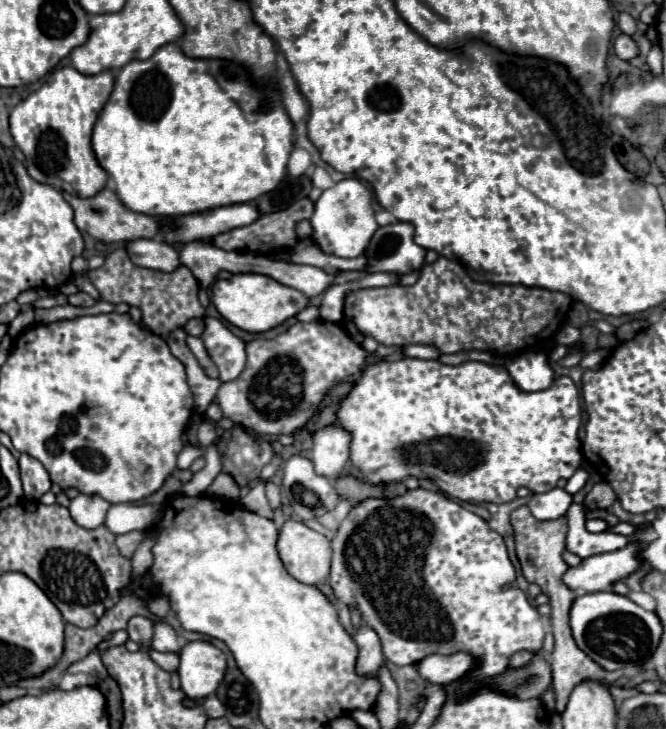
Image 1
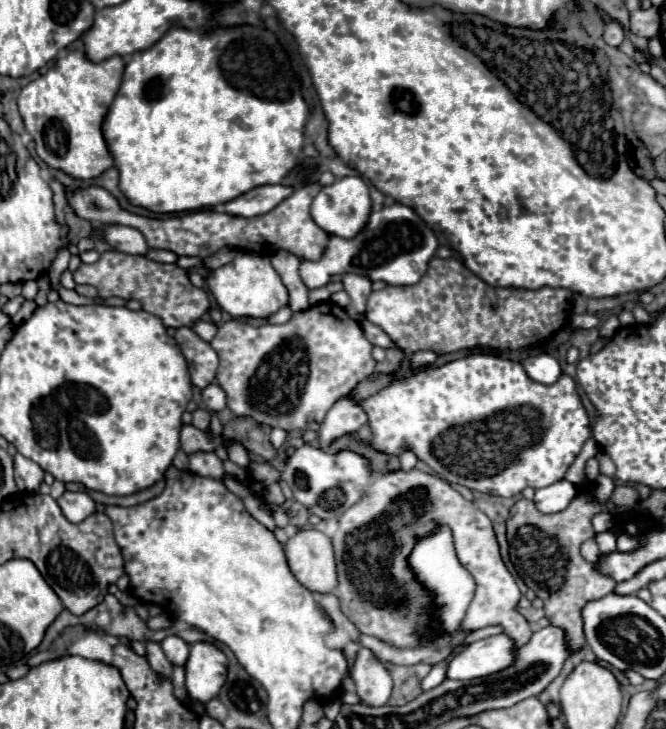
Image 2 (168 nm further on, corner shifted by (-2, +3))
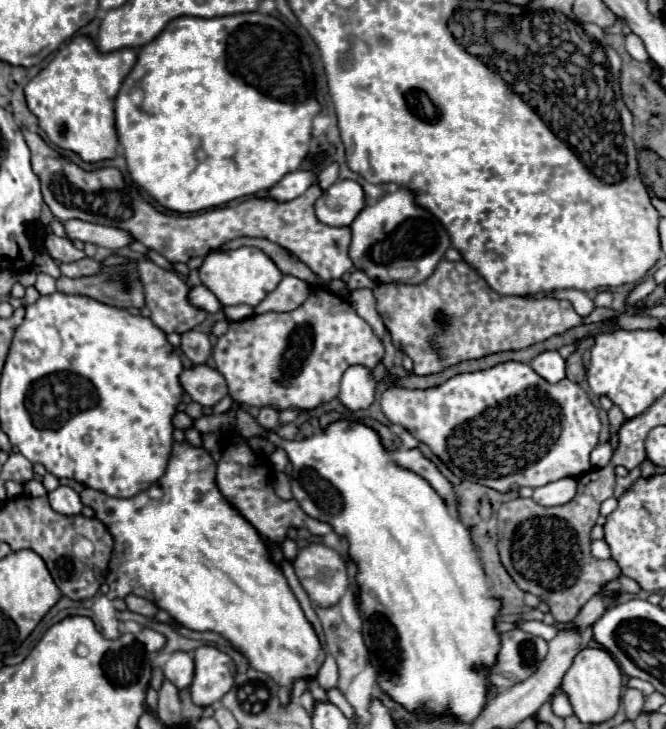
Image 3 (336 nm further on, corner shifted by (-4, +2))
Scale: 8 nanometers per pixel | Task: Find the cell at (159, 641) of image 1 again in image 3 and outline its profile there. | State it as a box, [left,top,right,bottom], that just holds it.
[164,652,194,692]

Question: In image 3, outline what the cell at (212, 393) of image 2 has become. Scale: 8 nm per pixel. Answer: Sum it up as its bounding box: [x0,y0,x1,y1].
[180,364,228,406]

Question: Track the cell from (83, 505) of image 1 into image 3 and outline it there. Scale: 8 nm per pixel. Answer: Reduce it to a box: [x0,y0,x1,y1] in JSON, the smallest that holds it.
[48,486,82,516]

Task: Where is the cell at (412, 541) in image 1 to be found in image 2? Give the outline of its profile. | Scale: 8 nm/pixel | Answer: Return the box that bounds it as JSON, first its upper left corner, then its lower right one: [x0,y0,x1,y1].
[332,469,534,649]

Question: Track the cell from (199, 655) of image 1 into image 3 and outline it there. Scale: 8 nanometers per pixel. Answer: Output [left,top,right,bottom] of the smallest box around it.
[190,646,234,708]

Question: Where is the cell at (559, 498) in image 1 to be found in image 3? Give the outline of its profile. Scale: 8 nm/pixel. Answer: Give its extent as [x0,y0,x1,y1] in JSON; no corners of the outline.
[532,478,576,506]

